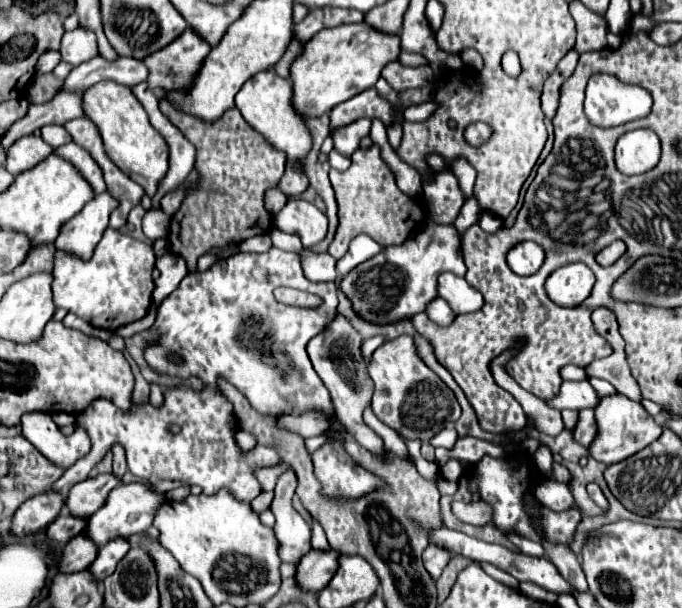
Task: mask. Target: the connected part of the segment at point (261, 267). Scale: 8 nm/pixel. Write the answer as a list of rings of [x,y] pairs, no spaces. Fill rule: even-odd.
[[[276,247],[264,255],[238,253],[212,265],[208,271],[186,275],[180,287],[162,301],[154,323],[162,341],[148,347],[144,357],[148,365],[160,373],[178,377],[196,375],[206,385],[214,385],[218,375],[222,375],[236,385],[260,413],[282,413],[282,409],[294,409],[294,413],[304,413],[306,409],[334,413],[328,389],[314,371],[306,345],[314,335],[326,329],[326,321],[334,317],[336,307],[334,281],[308,281],[298,253],[286,253]],[[276,287],[314,293],[322,303],[314,309],[282,305],[272,295]],[[172,355],[178,355],[180,361],[172,361]]]

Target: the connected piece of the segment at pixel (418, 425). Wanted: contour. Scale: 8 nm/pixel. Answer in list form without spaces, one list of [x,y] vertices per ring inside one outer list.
[[[400,335],[392,341],[386,341],[374,351],[370,377],[376,385],[372,397],[374,415],[406,439],[430,441],[440,429],[444,429],[448,419],[448,407],[460,407],[456,395],[420,359],[414,339],[410,335]]]

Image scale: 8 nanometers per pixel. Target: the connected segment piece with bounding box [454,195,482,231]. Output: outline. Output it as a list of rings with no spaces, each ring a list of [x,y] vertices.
[[[472,195],[464,205],[462,205],[462,211],[460,211],[460,217],[454,221],[454,227],[458,231],[466,231],[470,225],[478,223],[478,215],[480,215],[482,207],[478,203],[478,199]]]

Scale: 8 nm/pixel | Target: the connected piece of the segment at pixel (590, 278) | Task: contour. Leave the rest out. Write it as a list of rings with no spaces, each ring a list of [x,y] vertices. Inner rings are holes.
[[[574,263],[556,269],[548,277],[546,293],[554,303],[560,303],[562,307],[572,307],[582,303],[590,295],[594,281],[596,277],[588,267],[584,267],[582,263]]]

